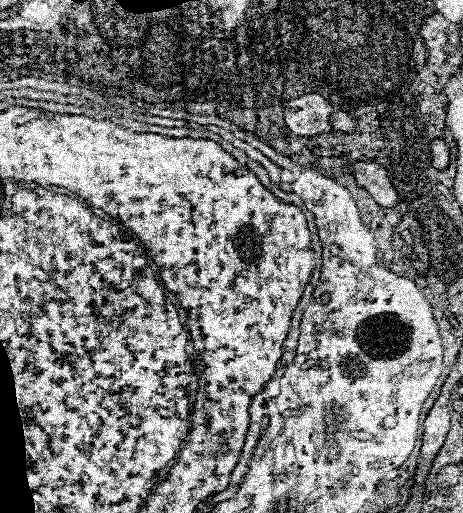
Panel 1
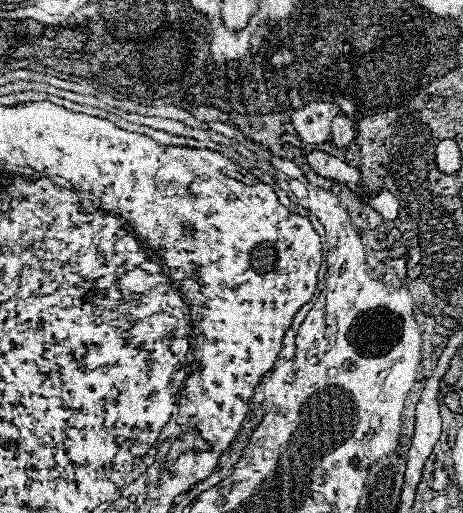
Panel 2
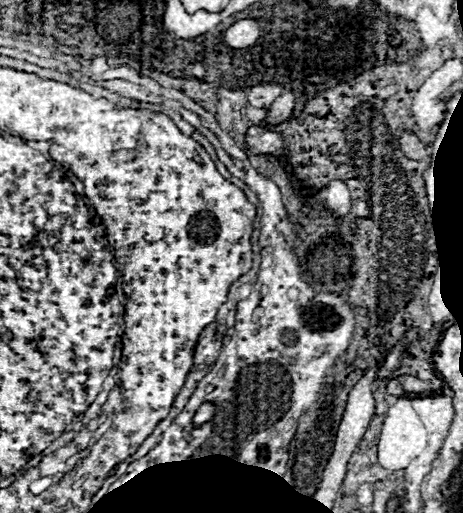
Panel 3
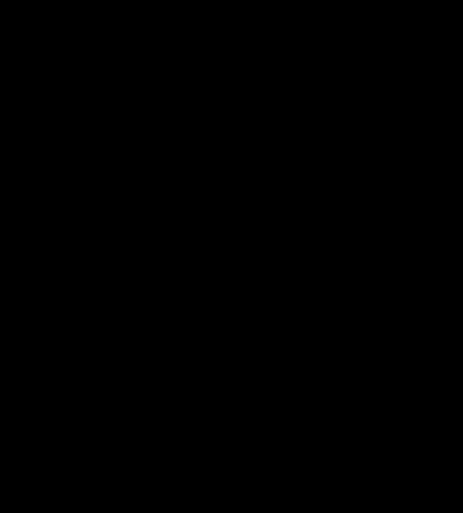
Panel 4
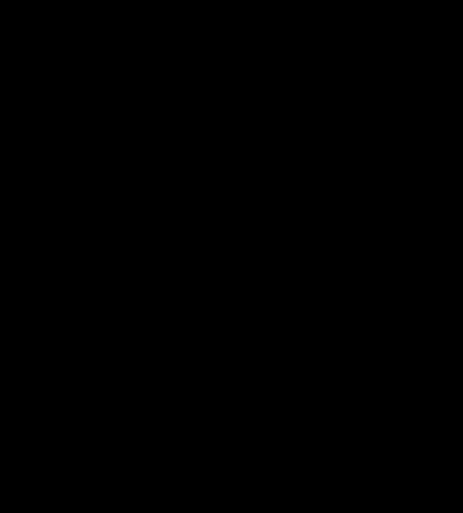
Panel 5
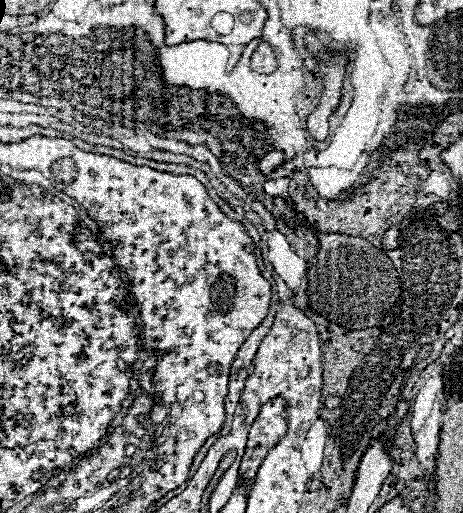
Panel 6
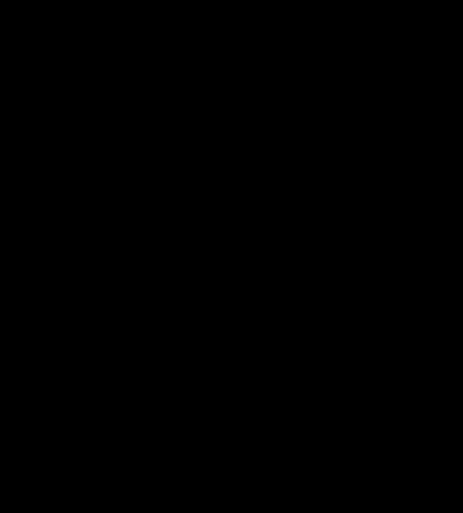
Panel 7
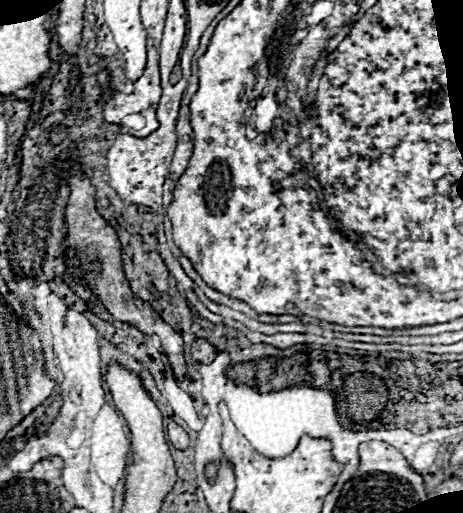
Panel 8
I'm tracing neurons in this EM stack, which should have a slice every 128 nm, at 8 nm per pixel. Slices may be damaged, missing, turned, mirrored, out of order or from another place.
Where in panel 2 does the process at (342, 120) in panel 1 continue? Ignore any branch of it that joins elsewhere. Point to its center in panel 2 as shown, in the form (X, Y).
(344, 132)

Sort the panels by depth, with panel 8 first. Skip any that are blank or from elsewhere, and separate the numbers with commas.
8, 6, 3, 2, 1

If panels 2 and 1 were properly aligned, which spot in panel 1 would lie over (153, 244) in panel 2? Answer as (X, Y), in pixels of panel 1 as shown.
(152, 254)

